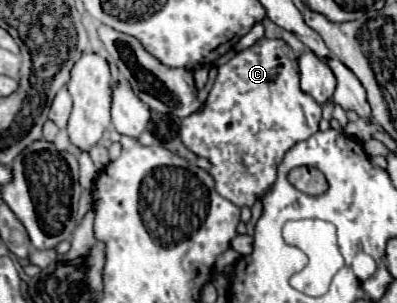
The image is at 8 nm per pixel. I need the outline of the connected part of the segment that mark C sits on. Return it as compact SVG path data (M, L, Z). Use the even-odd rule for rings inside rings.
M261 38L251 48L237 52L229 62L219 66L205 106L197 114L181 120L179 136L191 152L207 158L213 164L209 172L215 178L217 192L221 196L237 206L251 206L275 182L277 166L283 160L285 152L299 140L307 140L311 134L315 134L319 130L319 122L321 106L299 88L299 68L295 52L283 40Z

